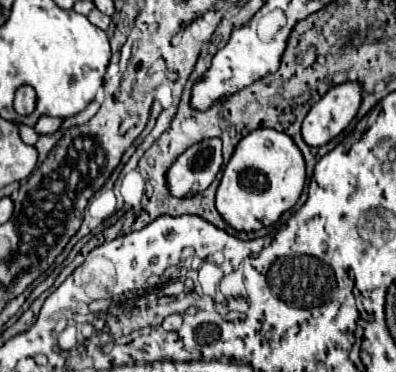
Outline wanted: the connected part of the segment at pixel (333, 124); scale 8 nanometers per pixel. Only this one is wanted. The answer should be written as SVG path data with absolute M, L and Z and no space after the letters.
M342 83L332 87L306 115L302 139L310 147L322 147L334 139L354 119L360 107L360 85Z

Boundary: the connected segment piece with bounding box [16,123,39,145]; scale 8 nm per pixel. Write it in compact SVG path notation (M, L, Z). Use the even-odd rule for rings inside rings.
M16 123L16 125L18 125L18 128L20 129L21 139L28 145L35 145L39 138L39 134L36 133L34 128L28 127L22 123Z

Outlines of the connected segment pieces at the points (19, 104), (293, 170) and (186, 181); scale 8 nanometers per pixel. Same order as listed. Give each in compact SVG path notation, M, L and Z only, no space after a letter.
M28 85L18 89L14 99L14 109L18 115L30 115L34 111L34 89L30 89Z
M256 129L234 147L216 191L216 209L234 231L258 231L276 223L284 211L294 207L304 183L304 157L294 141L274 129Z
M218 137L204 139L186 149L166 171L166 187L174 197L202 193L222 167L222 143Z

